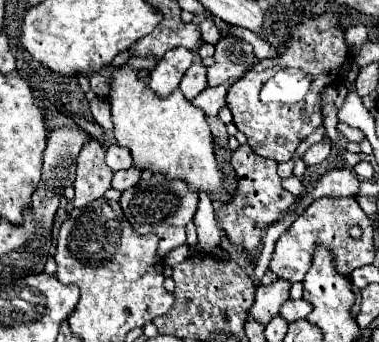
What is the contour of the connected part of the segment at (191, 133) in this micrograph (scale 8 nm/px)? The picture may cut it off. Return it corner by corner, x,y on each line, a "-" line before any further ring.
121,65
111,79
111,93
107,101
111,103
115,139
121,147
129,147
135,167
141,167
143,171
163,169
165,179
181,179
195,193
219,193
225,175
217,167
207,117
199,107
187,101
179,89
165,99
157,97
149,87
149,79
139,79
137,71
129,65

